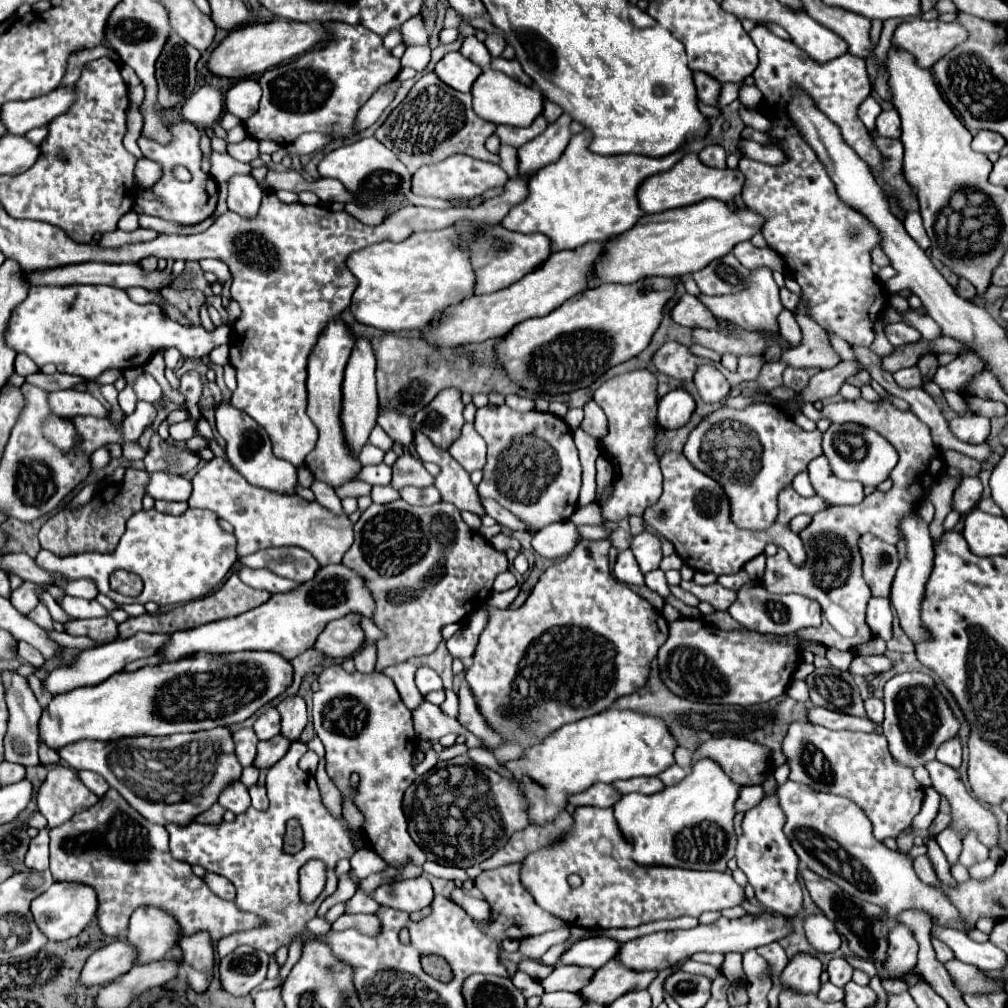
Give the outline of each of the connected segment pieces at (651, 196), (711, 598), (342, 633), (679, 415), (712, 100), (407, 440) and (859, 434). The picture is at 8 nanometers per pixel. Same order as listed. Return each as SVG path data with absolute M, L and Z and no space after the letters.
M685 154L683 160L677 162L671 170L647 178L641 184L637 196L639 196L639 206L647 214L657 214L657 212L665 212L665 210L673 210L673 208L681 208L681 206L691 206L705 198L717 198L717 200L727 202L727 200L733 200L737 194L741 194L743 186L745 186L745 176L741 174L739 168L735 168L735 170L709 168L699 160L697 154Z
M681 582L681 588L691 592L693 596L697 596L701 602L709 602L715 610L727 610L733 600L737 598L737 592L735 590L729 590L729 588L723 588L721 584L711 584L711 586L699 586L695 582Z
M343 616L325 626L321 636L315 642L315 650L327 658L351 658L365 644L365 632L361 628L361 616Z
M677 388L659 400L657 420L659 420L661 428L675 430L675 428L685 426L693 412L695 412L693 396L685 388Z
M695 72L693 84L697 88L697 96L701 102L717 106L717 96L721 90L721 84L717 84L717 80L711 80L711 76L705 76L703 72Z
M381 410L379 412L379 426L391 436L391 440L401 442L405 448L409 448L413 444L411 420L405 414L399 414L393 410Z
M831 424L829 430L823 434L823 454L827 456L837 478L855 480L863 486L873 488L885 482L897 464L897 452L893 450L893 446L885 442L883 436L877 436L877 432L861 428L857 424Z

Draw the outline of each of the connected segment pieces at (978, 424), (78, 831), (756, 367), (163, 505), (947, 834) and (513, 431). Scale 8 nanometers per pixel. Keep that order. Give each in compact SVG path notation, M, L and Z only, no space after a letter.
M977 414L955 416L953 420L949 420L949 430L961 442L983 444L989 436L989 418Z
M109 788L109 792L93 808L75 814L69 822L65 822L57 828L51 828L49 836L51 836L51 872L53 872L53 878L59 882L63 882L63 880L83 882L83 884L89 884L97 890L97 896L99 896L97 922L107 936L123 940L127 934L129 918L131 918L133 910L137 910L139 906L157 906L157 908L169 912L183 928L183 936L191 936L193 932L209 930L209 934L213 936L213 942L217 942L217 940L221 940L233 932L253 930L253 928L259 928L265 924L265 920L261 920L259 916L239 910L235 906L235 902L225 902L223 898L215 896L209 890L209 886L205 884L205 880L201 880L199 876L193 874L191 865L181 862L181 860L175 860L171 856L167 830L159 824L145 820L113 788Z
M741 356L739 364L737 364L737 372L725 370L725 376L729 378L729 382L733 382L733 386L737 386L741 382L755 380L759 376L763 362L765 362L763 356Z
M157 500L155 510L163 512L163 514L183 514L187 510L187 502L163 502L163 500Z
M947 826L941 834L937 834L937 844L941 846L943 854L947 856L949 866L955 866L957 860L959 860L959 854L961 854L961 838L959 838L959 834L953 828Z
M507 404L485 406L477 410L475 428L487 442L487 464L483 468L483 480L477 486L481 498L493 498L503 508L513 512L527 524L529 532L537 532L553 522L565 522L577 510L577 496L581 488L581 464L573 436L563 418L549 412L515 412Z

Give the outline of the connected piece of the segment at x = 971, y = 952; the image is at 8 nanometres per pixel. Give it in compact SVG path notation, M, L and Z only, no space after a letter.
M933 926L933 936L945 942L955 952L955 958L961 962L973 964L981 970L1003 970L1007 966L1007 954L991 942L979 944L963 932L953 932L937 926Z

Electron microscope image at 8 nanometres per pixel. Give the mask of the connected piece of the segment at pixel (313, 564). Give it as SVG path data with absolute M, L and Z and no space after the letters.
M265 548L239 558L239 562L249 568L269 568L271 572L299 584L311 580L319 568L317 560L313 560L313 556L301 548Z

